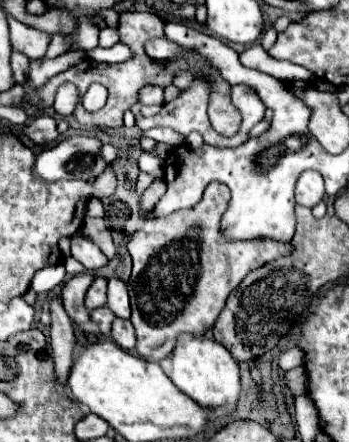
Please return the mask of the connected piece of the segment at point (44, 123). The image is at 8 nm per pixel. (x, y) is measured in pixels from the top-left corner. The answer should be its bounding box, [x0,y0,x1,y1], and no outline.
[24,115,58,143]

